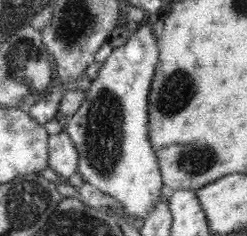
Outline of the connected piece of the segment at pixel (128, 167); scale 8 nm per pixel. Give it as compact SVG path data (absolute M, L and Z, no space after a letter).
M150 24L132 28L127 43L114 48L87 91L81 107L68 118L66 131L79 150L77 173L123 204L129 220L145 219L164 183L149 128L149 95L158 64L158 44Z

